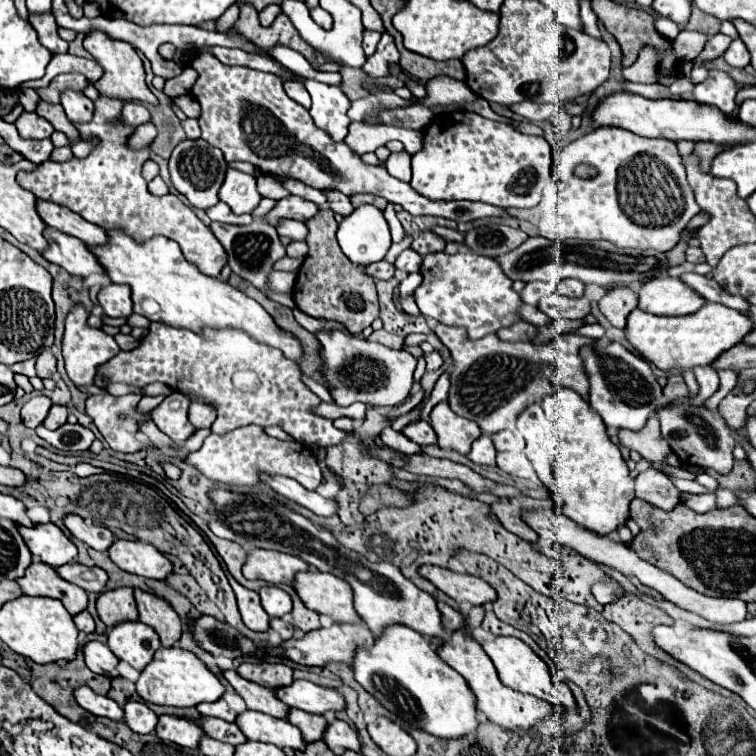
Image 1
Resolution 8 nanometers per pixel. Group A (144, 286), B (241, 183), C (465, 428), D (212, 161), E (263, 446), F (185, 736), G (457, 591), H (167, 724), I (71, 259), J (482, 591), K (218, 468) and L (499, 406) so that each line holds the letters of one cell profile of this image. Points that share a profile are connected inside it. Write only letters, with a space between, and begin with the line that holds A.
A
B
C
D
E K
F H
G J
I
L

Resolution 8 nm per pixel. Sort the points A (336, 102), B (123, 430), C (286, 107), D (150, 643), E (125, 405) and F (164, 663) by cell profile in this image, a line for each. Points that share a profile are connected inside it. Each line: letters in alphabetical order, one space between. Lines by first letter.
A
B E
C
D
F

